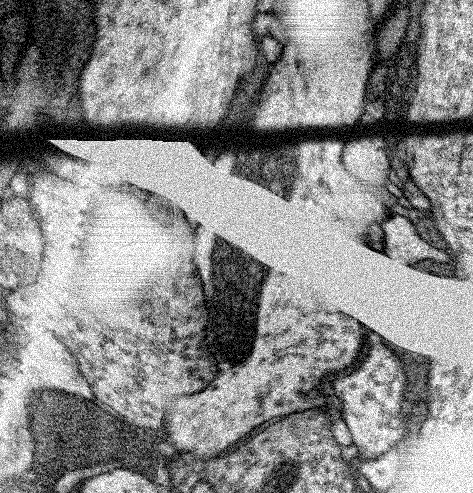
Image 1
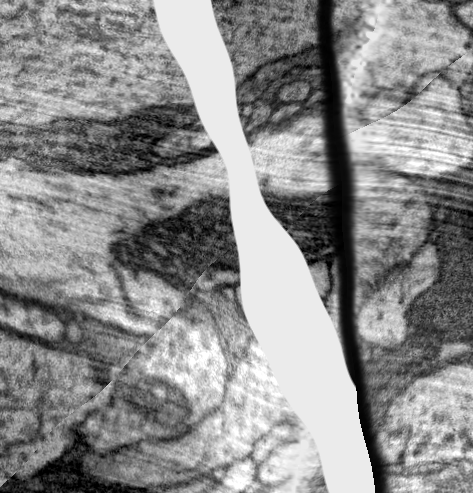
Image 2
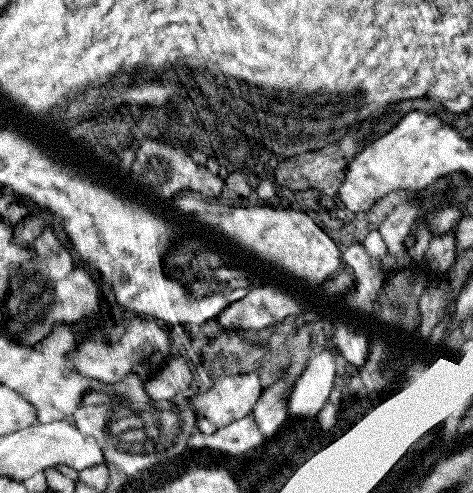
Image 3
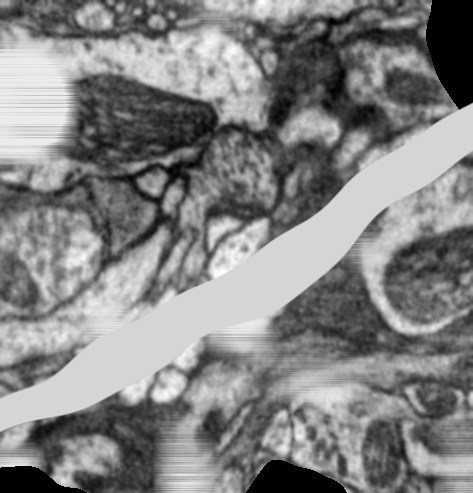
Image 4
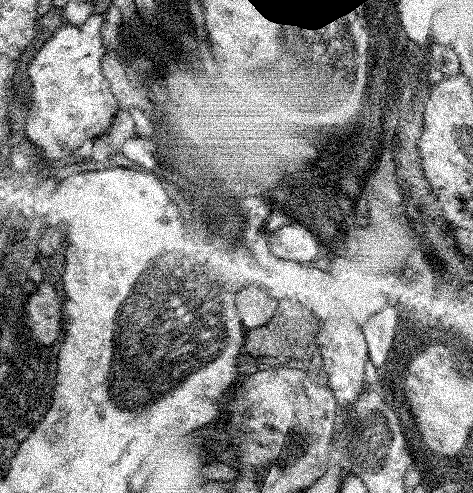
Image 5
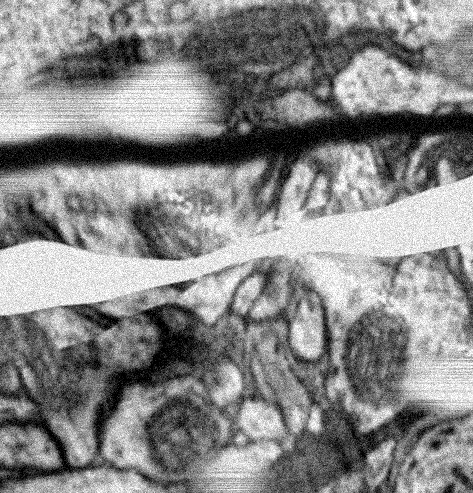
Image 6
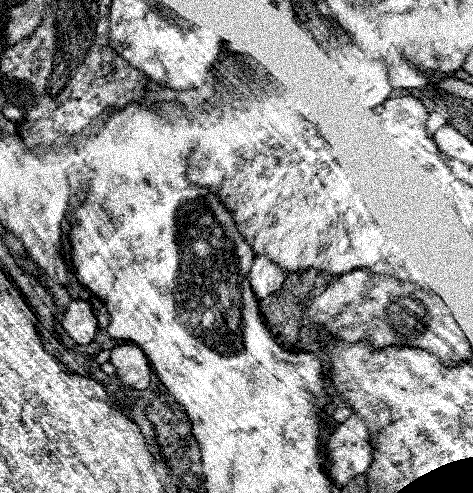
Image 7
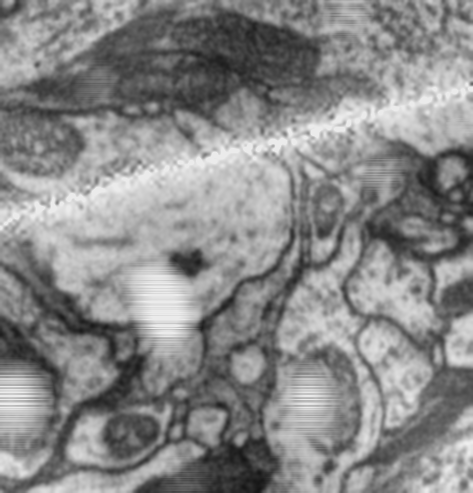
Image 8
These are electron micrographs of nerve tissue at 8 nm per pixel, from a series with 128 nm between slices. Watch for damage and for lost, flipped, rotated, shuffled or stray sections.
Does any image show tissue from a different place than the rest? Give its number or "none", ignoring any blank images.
none

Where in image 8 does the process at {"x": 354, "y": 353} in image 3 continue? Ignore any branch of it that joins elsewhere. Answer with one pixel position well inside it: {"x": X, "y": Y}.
{"x": 249, "y": 364}

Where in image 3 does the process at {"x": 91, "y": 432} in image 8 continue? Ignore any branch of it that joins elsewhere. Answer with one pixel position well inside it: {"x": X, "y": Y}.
{"x": 129, "y": 435}

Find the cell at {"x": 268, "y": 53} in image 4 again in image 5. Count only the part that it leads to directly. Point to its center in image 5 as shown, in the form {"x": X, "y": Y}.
{"x": 144, "y": 152}

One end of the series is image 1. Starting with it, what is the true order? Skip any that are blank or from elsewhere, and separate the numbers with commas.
1, 7, 2, 4, 5, 3, 6, 8

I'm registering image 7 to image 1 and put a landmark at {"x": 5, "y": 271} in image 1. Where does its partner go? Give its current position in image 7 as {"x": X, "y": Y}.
{"x": 458, "y": 123}

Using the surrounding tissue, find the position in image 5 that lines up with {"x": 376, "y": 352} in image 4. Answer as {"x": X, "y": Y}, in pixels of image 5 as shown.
{"x": 374, "y": 147}

